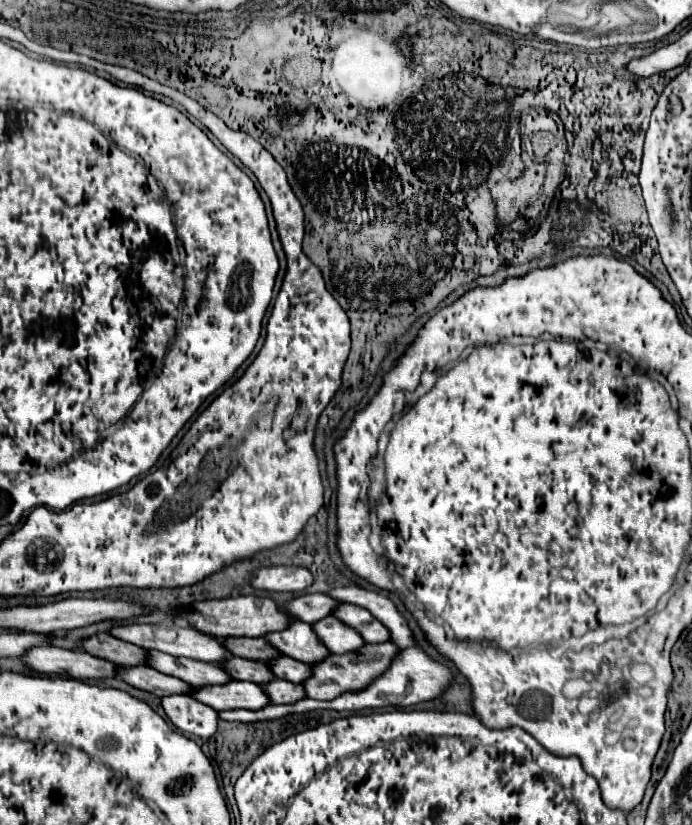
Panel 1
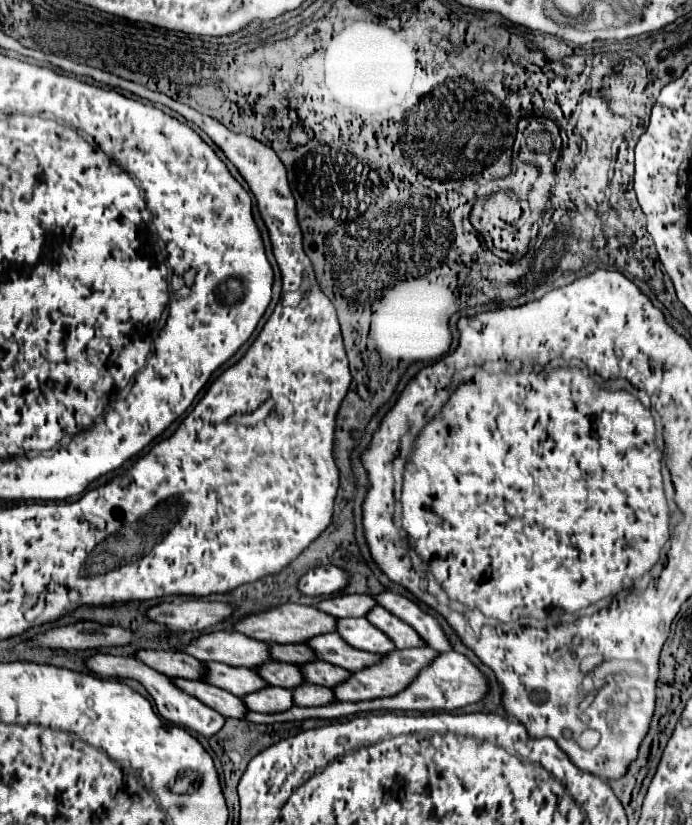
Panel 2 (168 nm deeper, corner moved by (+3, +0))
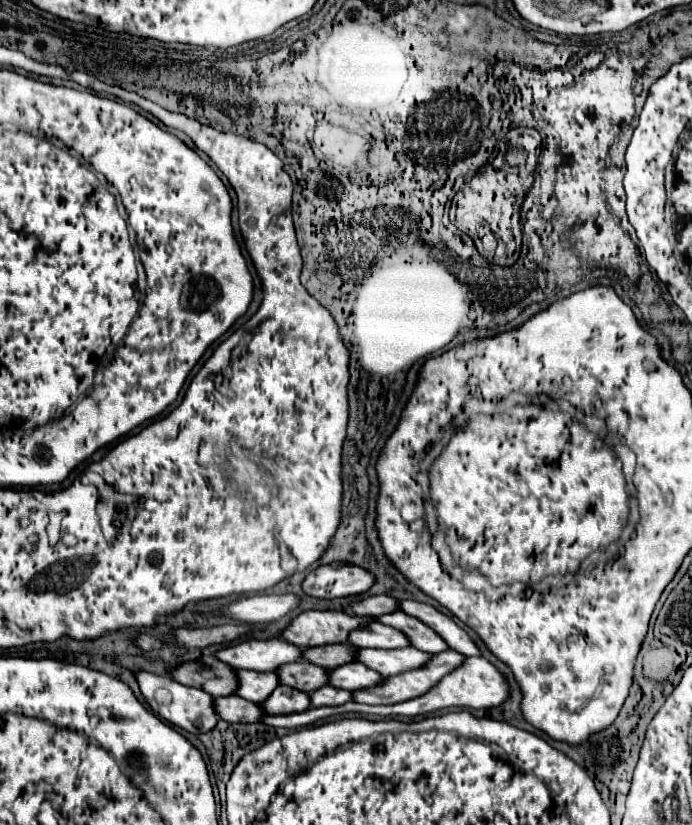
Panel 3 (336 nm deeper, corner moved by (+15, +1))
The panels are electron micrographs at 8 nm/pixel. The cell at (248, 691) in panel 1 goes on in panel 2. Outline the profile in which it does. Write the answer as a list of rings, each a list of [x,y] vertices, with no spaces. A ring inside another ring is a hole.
[[[265,687],[257,693],[243,697],[249,711],[259,713],[281,713],[293,707],[293,691],[285,687]]]

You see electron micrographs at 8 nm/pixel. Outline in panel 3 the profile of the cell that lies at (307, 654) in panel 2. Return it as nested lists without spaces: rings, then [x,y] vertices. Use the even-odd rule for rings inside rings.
[[[329,644],[329,646],[305,648],[301,658],[305,662],[311,662],[325,670],[331,670],[331,668],[337,668],[337,666],[349,662],[349,652],[353,652],[351,644]]]

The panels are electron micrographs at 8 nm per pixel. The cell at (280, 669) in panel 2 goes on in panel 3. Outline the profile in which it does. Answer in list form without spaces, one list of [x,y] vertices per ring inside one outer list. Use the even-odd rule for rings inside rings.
[[[293,662],[293,664],[283,664],[277,668],[277,678],[279,684],[299,688],[301,692],[313,692],[321,686],[327,684],[327,670],[309,662]]]

